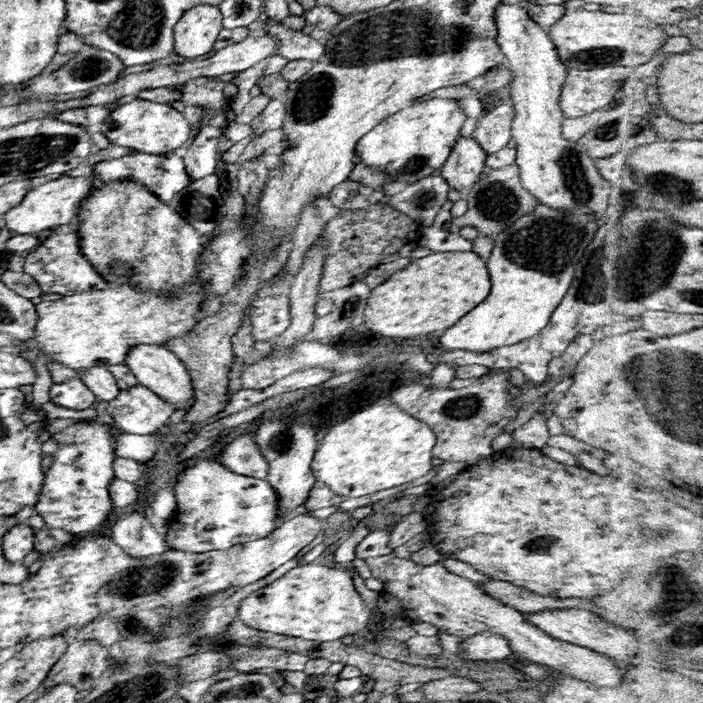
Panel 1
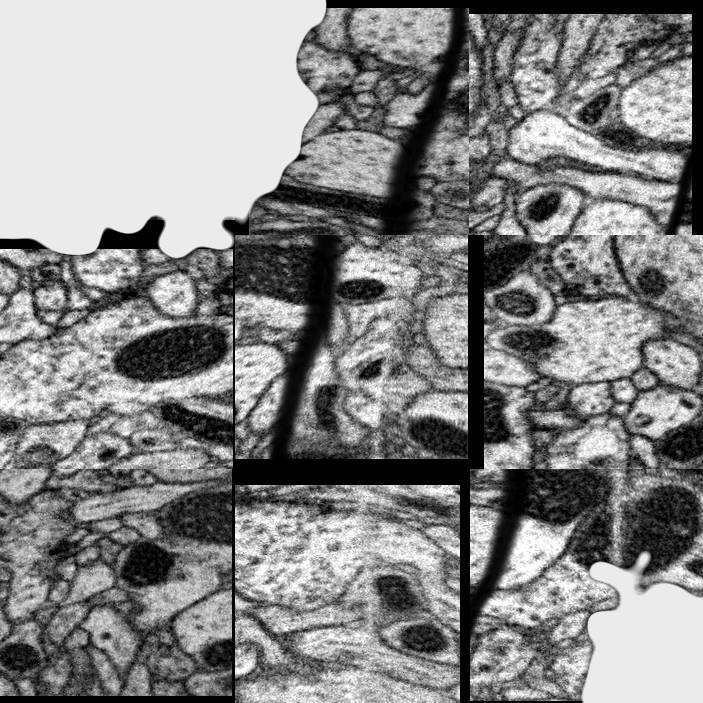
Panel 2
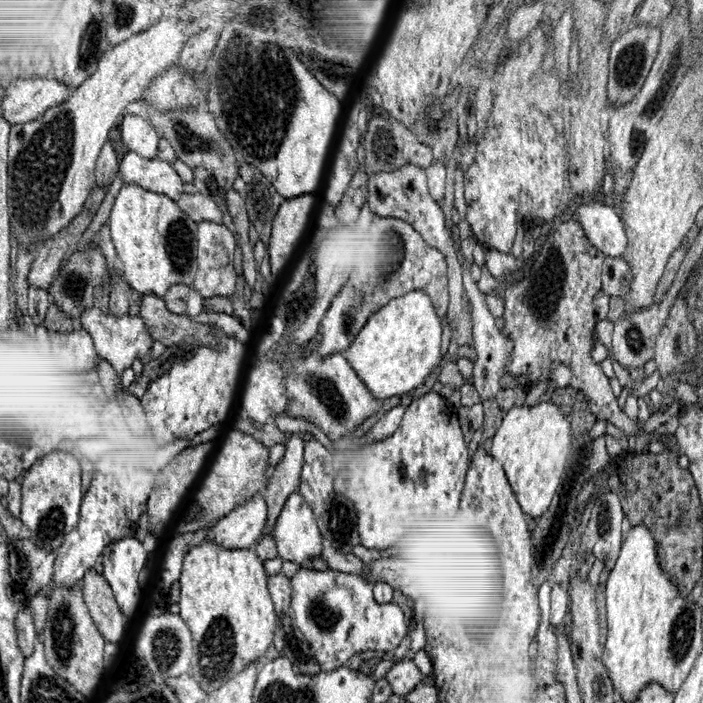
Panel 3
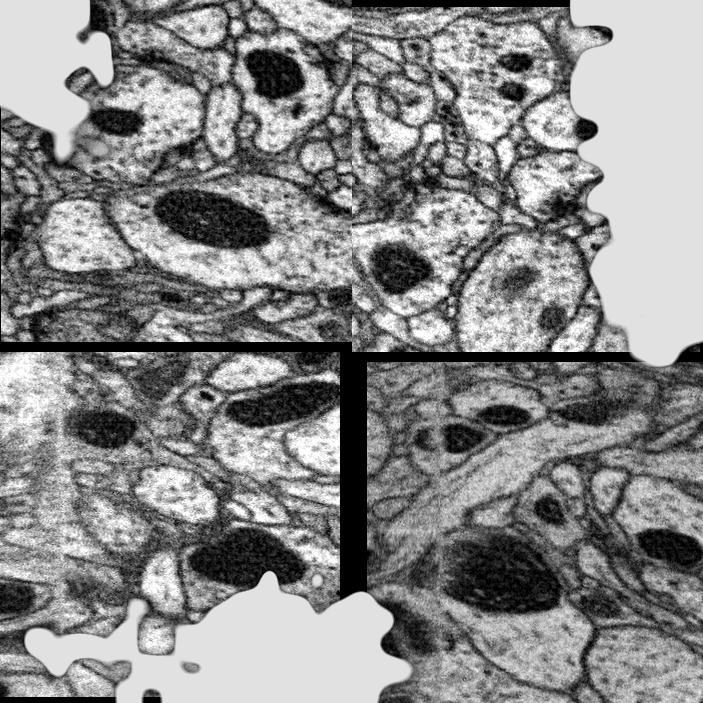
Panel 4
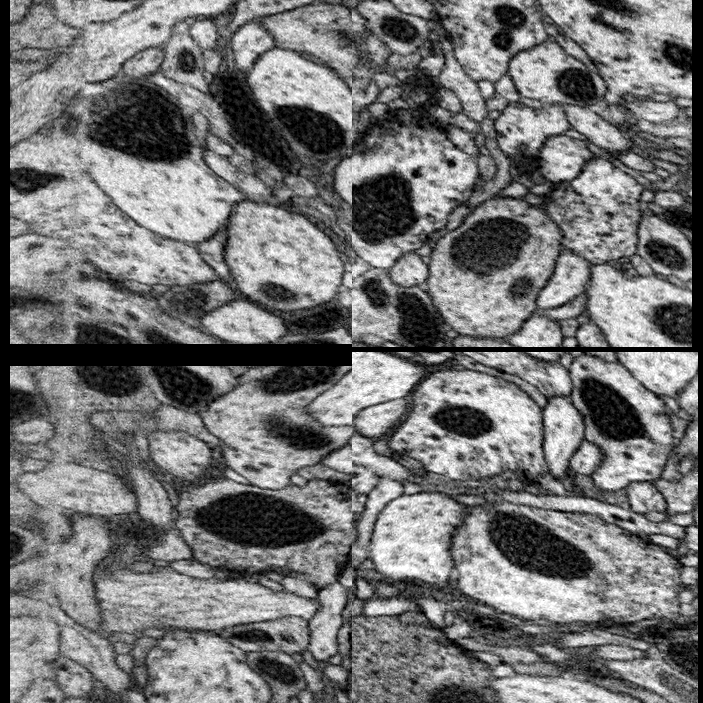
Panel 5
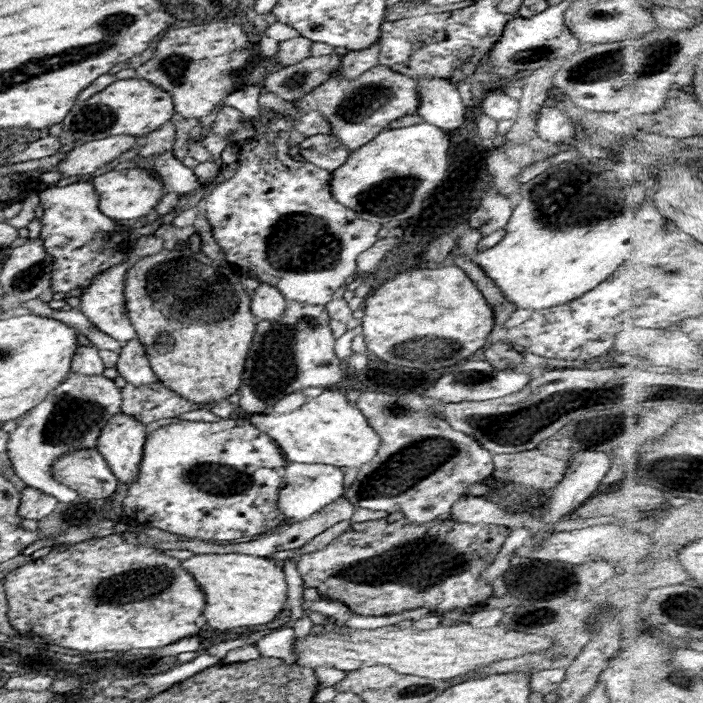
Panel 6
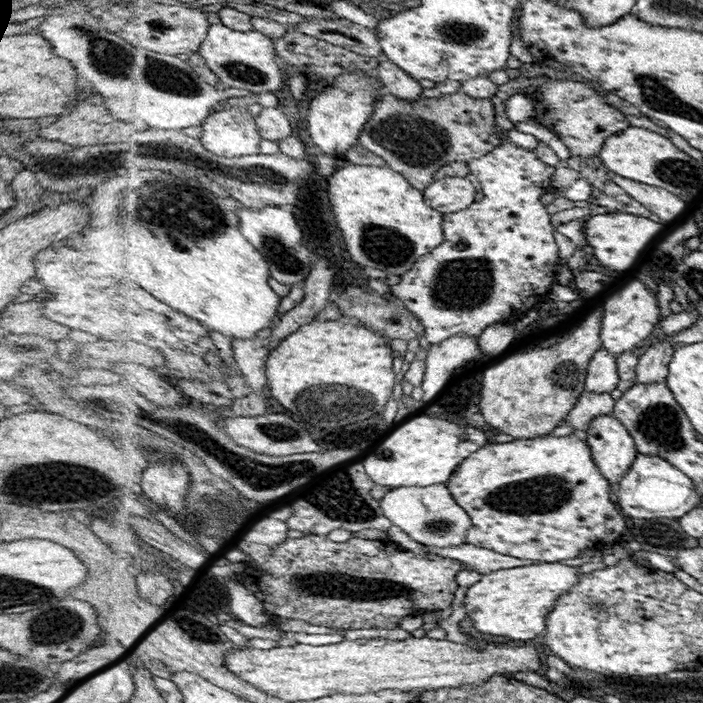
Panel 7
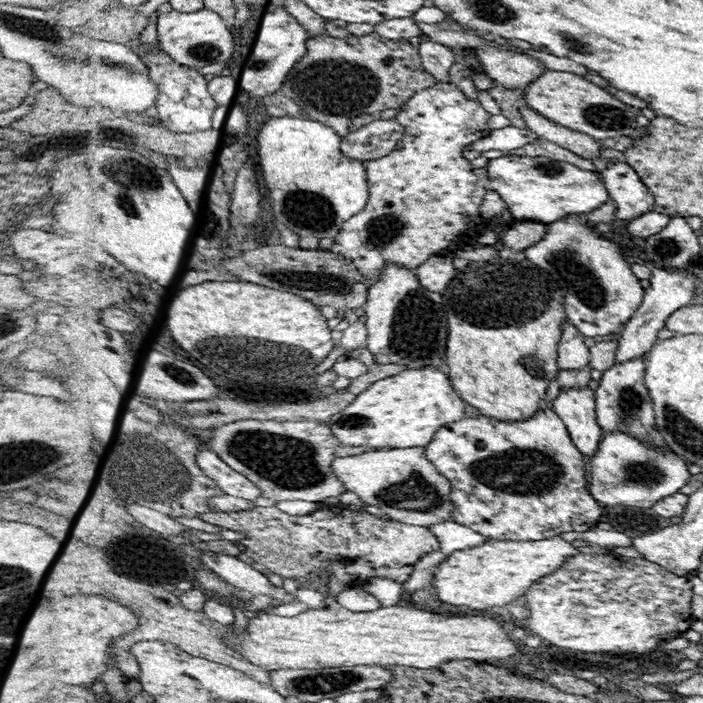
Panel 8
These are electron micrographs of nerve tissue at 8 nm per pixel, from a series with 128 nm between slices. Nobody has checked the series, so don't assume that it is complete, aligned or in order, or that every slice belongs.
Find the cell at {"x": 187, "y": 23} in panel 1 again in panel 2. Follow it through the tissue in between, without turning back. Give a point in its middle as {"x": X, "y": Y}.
{"x": 16, "y": 479}

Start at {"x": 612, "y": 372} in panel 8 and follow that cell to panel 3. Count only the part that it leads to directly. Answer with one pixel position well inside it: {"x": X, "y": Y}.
{"x": 334, "y": 615}

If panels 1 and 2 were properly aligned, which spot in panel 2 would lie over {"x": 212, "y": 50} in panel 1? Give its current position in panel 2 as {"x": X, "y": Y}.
{"x": 33, "y": 508}

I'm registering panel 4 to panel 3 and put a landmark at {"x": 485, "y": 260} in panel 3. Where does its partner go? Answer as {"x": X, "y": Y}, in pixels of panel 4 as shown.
{"x": 231, "y": 500}

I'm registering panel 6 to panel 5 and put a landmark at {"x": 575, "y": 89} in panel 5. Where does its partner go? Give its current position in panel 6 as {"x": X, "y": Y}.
{"x": 99, "y": 125}

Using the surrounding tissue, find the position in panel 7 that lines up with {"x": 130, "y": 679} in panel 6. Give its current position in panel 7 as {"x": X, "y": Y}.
{"x": 598, "y": 699}

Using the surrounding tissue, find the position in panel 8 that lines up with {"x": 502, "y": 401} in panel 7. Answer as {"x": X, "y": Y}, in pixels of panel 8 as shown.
{"x": 477, "y": 368}

